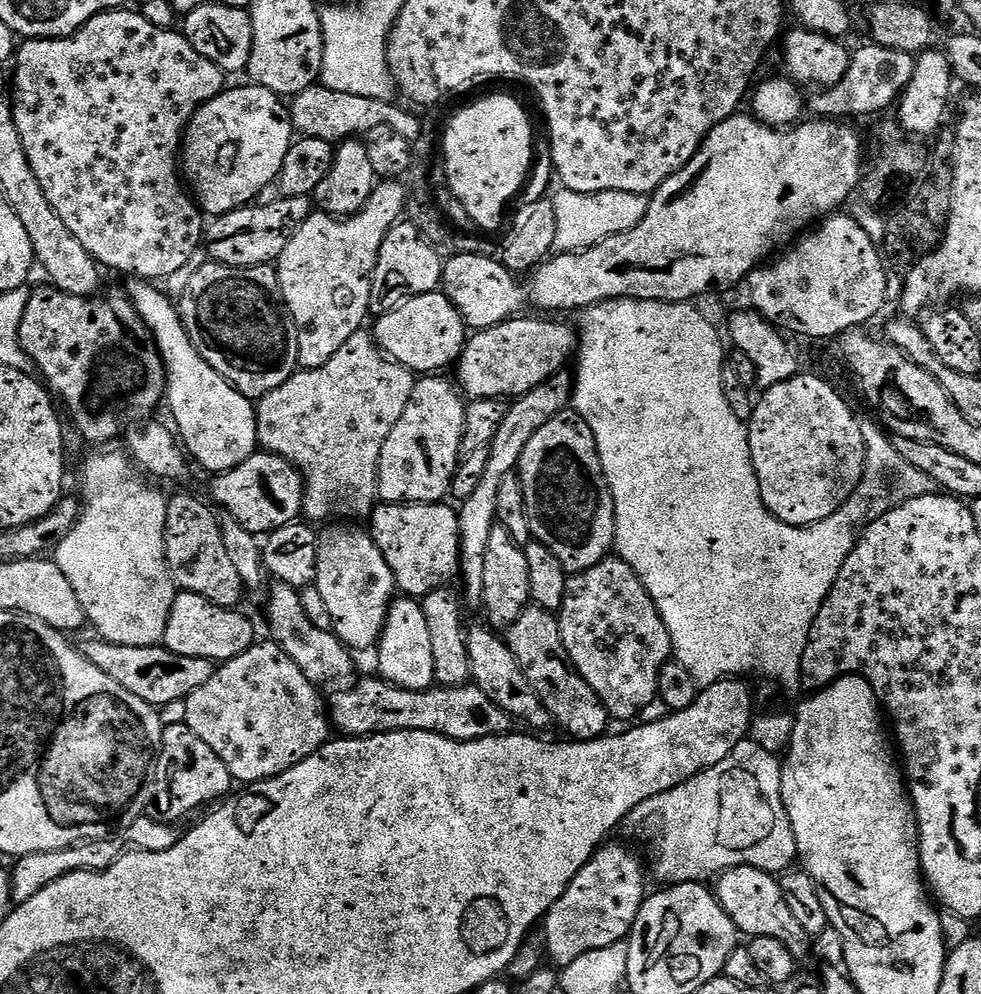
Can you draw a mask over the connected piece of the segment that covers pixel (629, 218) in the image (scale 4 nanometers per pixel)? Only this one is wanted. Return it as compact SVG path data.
M561 187L559 191L554 196L553 206L554 213L558 214L558 234L554 238L554 249L560 254L592 248L606 238L638 226L648 209L648 196L629 192L582 194L566 187Z

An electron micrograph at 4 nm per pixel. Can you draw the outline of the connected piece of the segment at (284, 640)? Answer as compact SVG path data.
M276 582L267 589L267 598L268 620L272 623L271 639L279 648L286 650L290 658L294 658L298 670L302 670L302 674L306 674L312 684L325 686L336 684L339 680L348 682L357 675L356 664L352 661L353 649L345 645L332 630L319 628L310 622L310 614L306 614L306 606L302 606L302 598L297 589Z

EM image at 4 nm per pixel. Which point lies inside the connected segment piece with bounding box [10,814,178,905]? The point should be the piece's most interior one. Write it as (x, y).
(32, 872)

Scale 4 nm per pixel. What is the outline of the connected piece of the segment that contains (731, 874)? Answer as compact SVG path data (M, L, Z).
M729 868L728 871L719 873L715 881L714 891L716 899L719 900L722 910L730 914L737 933L745 937L761 936L762 938L778 938L794 954L797 962L804 962L804 959L814 952L813 941L798 926L794 914L786 907L786 898L782 898L780 881L771 872L763 872L757 868Z

